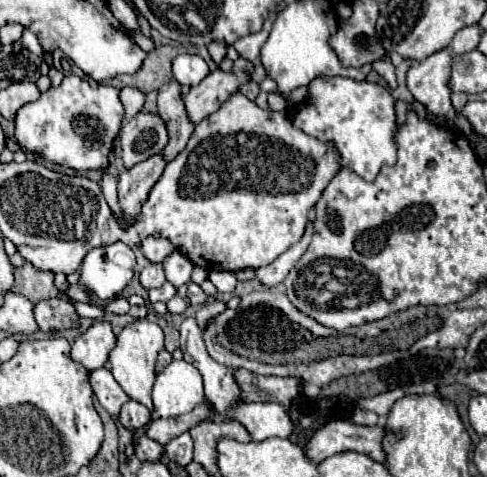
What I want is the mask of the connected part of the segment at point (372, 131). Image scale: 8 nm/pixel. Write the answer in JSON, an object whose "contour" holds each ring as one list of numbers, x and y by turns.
{"contour":[[331,77,331,79,315,79,309,85,309,99,299,105,297,111,289,113,289,119,295,127,303,129,307,135,313,135,321,141,333,141,341,153,341,165,355,171,367,181,373,181,383,165,395,163,395,107,391,93,377,83,371,81,353,81,345,77]]}

